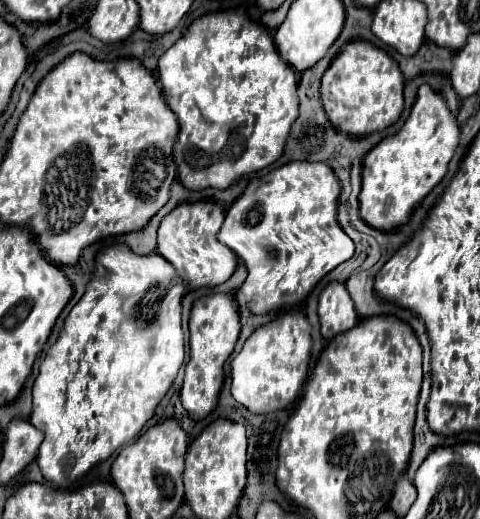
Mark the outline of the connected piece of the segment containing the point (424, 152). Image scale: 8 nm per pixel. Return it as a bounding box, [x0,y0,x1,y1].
[358,85,460,231]

